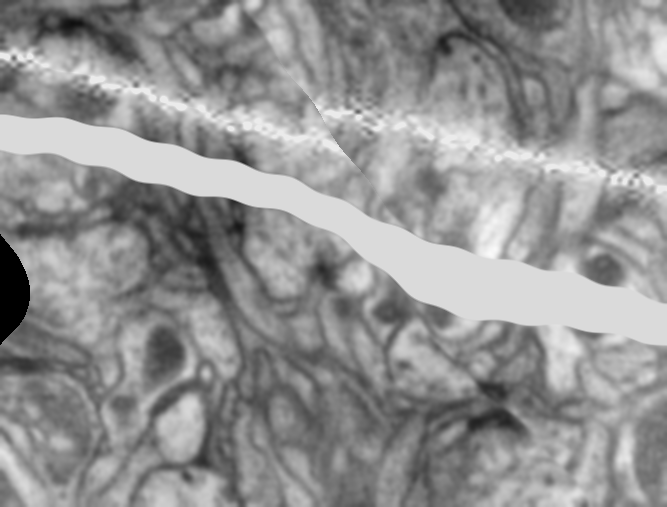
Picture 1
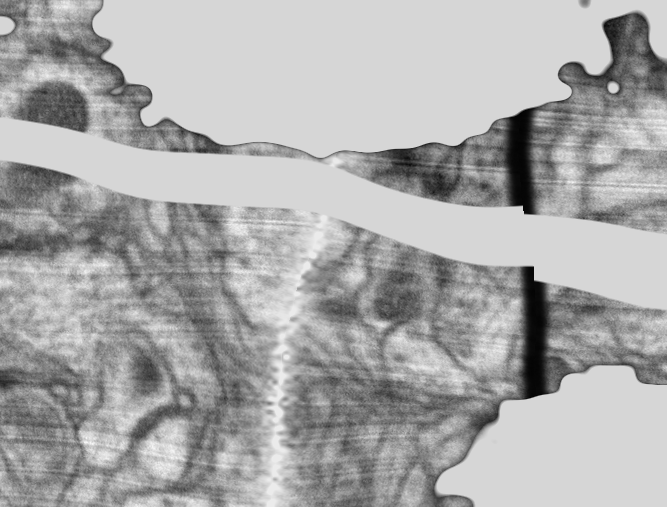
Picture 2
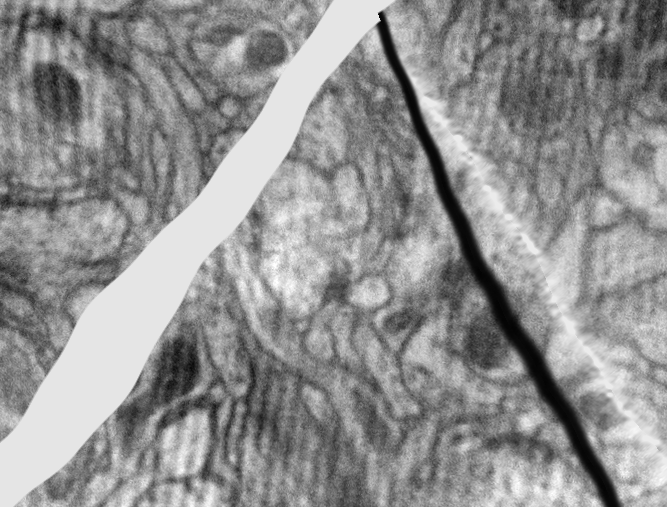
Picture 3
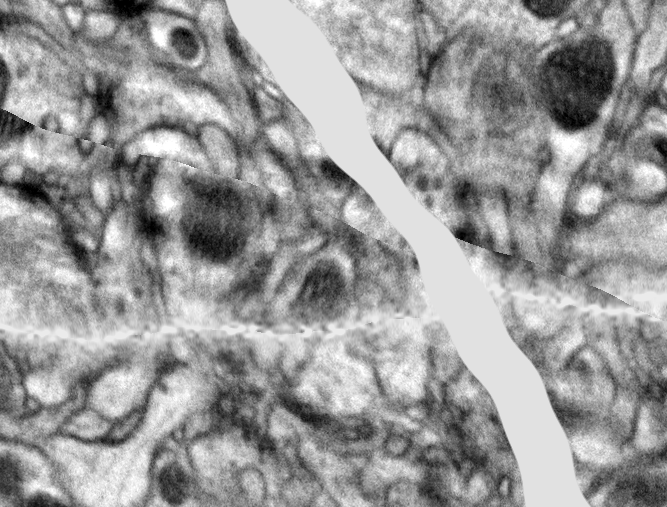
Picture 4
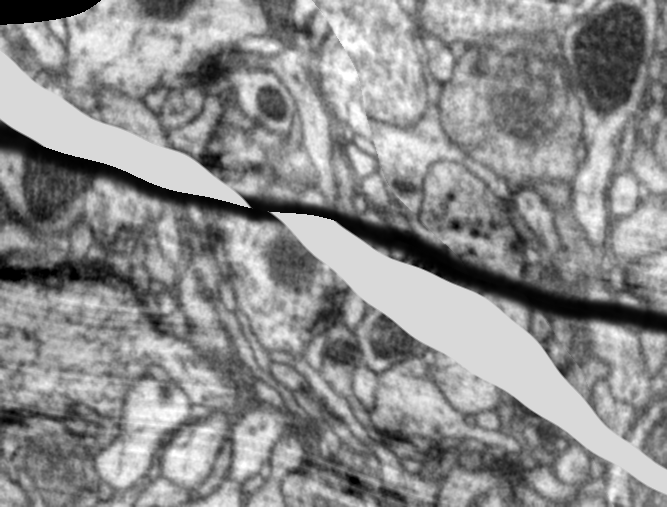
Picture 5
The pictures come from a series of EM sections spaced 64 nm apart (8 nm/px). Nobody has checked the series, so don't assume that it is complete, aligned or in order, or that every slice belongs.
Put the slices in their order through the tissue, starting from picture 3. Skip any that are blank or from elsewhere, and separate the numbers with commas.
3, 1, 2, 5, 4

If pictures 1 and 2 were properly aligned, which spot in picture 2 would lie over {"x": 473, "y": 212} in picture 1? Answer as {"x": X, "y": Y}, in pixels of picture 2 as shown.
{"x": 481, "y": 305}

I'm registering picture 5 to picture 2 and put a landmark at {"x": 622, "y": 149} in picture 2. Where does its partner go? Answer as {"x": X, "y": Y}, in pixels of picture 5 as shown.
{"x": 636, "y": 194}

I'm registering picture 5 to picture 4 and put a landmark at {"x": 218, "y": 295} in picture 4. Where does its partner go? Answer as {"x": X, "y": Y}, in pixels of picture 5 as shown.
{"x": 308, "y": 325}

